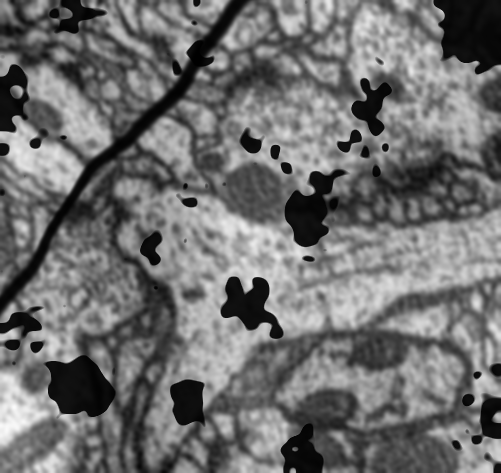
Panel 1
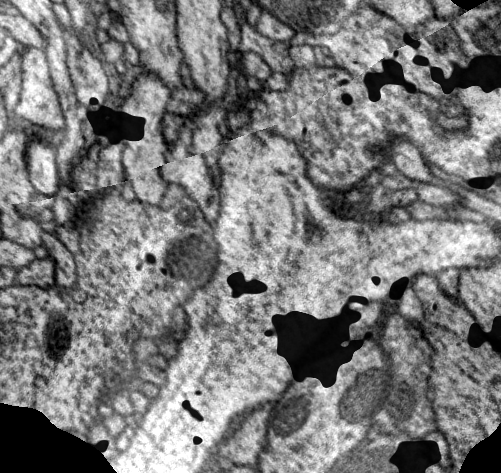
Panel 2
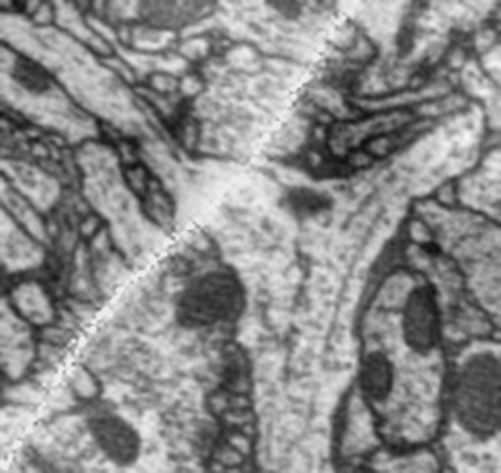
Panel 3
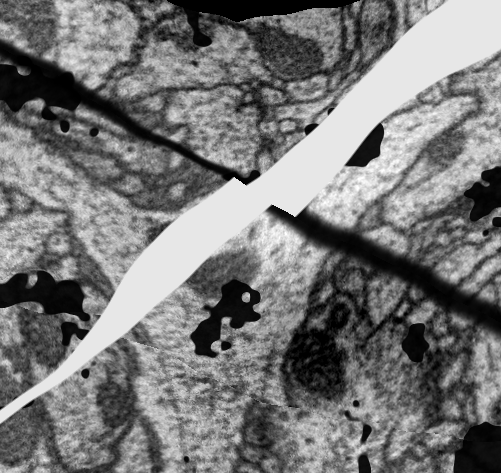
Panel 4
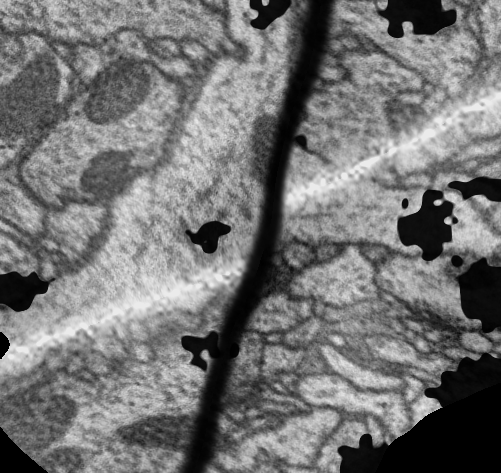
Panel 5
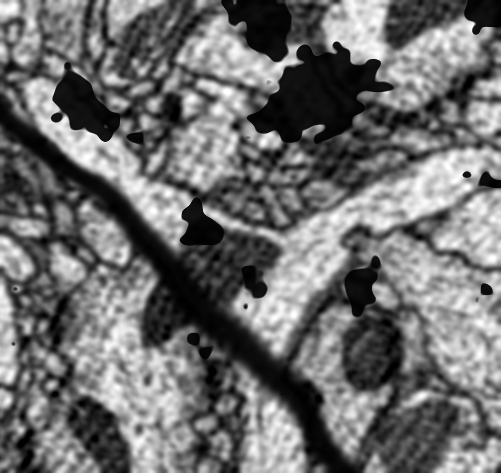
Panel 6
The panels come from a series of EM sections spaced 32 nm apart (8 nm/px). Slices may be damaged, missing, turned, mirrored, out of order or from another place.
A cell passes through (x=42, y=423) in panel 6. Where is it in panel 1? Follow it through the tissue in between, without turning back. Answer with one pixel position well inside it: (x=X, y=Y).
(x=334, y=45)

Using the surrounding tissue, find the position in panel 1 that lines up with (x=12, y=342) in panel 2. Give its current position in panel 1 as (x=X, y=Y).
(x=407, y=45)

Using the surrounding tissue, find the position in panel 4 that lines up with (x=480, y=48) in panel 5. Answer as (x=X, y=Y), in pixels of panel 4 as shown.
(x=239, y=31)

